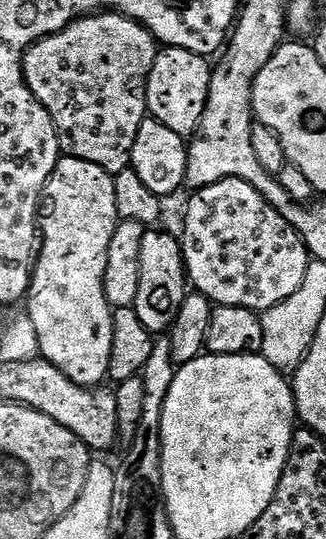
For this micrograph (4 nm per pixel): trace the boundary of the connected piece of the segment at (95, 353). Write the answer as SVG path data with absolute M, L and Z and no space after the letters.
M60 156L57 167L53 167L53 175L49 175L45 183L39 206L37 229L41 234L41 244L33 265L31 287L25 298L25 317L33 323L42 360L57 367L57 371L73 383L84 387L99 387L108 380L113 351L113 310L105 299L103 276L109 243L120 220L114 176L97 167L97 163Z

